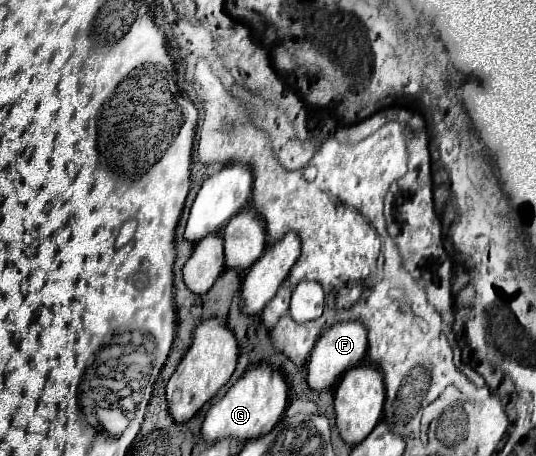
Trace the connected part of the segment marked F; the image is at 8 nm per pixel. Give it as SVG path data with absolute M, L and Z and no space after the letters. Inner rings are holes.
M349 320L349 322L337 322L331 328L327 328L321 338L317 340L309 360L307 360L307 382L313 390L329 390L333 388L341 374L357 364L363 362L367 354L367 328L359 320Z

